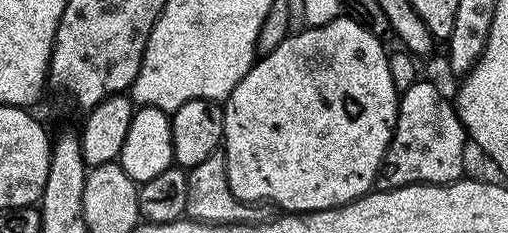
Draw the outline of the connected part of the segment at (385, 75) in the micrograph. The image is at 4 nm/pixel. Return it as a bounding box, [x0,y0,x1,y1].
[222,17,399,213]

